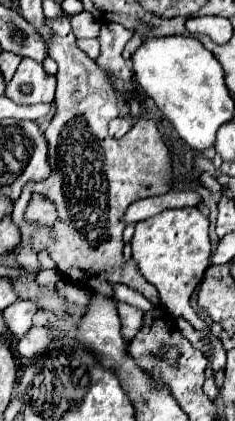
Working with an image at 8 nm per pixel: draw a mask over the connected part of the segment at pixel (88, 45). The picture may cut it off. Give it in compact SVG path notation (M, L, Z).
M77 39L77 45L79 45L91 59L97 59L99 53L101 53L99 39Z

